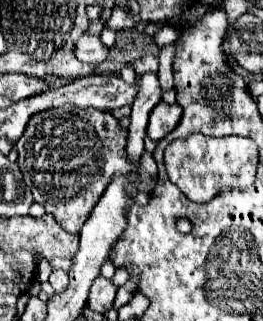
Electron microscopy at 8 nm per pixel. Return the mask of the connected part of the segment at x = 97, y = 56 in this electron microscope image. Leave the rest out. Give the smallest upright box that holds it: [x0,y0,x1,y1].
[75,35,109,65]

